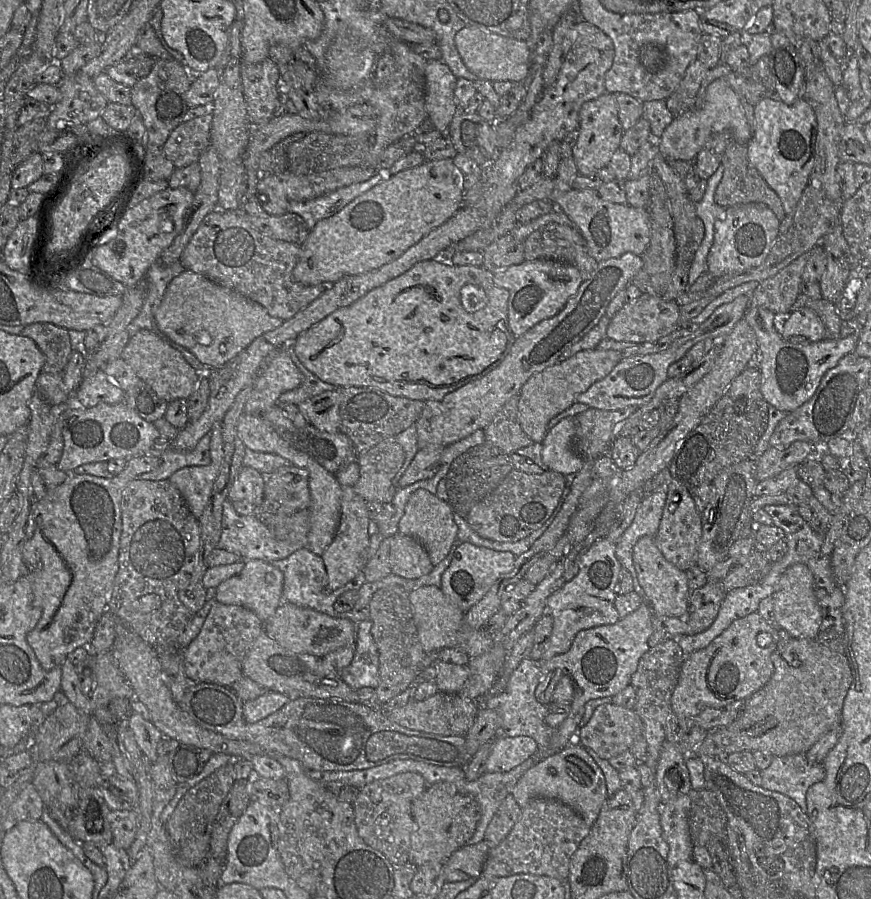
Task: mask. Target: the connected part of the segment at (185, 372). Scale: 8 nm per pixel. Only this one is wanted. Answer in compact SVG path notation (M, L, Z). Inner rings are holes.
M140 330L132 335L121 357L158 397L168 403L178 399L188 400L202 377L178 350L149 330Z

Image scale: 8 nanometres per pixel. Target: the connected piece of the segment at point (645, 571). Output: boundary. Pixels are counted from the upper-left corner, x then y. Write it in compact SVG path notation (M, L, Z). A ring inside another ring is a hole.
M644 536L634 545L632 558L638 582L655 615L685 618L689 612L689 588L685 571L668 562L655 543L655 537Z

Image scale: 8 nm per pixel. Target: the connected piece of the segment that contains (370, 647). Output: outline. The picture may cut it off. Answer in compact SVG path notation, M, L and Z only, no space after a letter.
M360 622L357 625L356 652L353 661L341 671L340 675L354 690L364 687L376 689L379 686L379 654L367 622Z

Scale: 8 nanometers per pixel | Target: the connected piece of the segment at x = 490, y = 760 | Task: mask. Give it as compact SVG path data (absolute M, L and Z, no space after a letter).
M497 736L486 760L486 772L508 772L534 755L539 745L529 736Z

